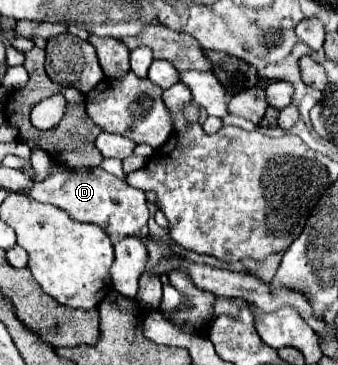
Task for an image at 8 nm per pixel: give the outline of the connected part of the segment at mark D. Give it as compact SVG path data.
M101 167L81 169L81 171L69 169L65 173L51 175L45 181L33 183L33 187L29 191L25 191L25 195L39 203L49 203L59 209L65 209L77 221L95 223L99 227L105 227L107 235L111 235L113 241L117 237L137 235L141 231L141 227L147 225L147 219L149 219L145 191L129 187L127 181L117 179L115 175L103 171Z

